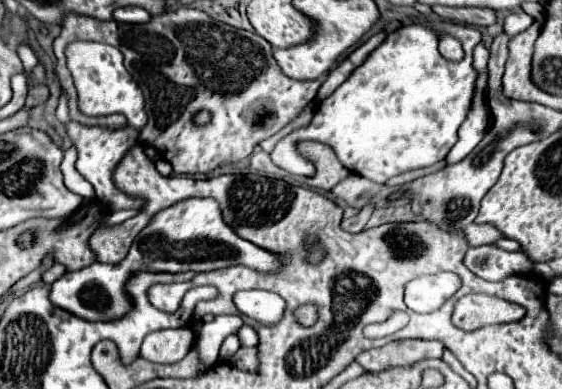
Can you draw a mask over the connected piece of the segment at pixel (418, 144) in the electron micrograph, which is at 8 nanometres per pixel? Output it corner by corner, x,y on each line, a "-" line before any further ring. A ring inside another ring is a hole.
414,16
410,26
402,26
396,32
388,34
386,40
370,52
368,60
362,62
342,84
336,88
328,98
324,98
310,124
302,126
294,132
290,132
286,138
282,138
274,150
272,160
276,166
290,174
302,174
302,176
314,176
316,168
312,162
304,160
296,152
296,142
300,140
318,140
324,144
330,144
338,156
338,160
356,174
370,178
372,182
384,184
388,178
402,174
412,168
424,168
430,164
436,164
450,152
450,148
458,142
458,128
464,122
470,100
474,92
474,80
476,72
472,68
472,50
482,40
482,34
476,28
468,28
454,22
432,22
424,16
-
440,34
448,34
454,38
460,38
464,46
464,58
460,62
444,60
438,52
438,38

